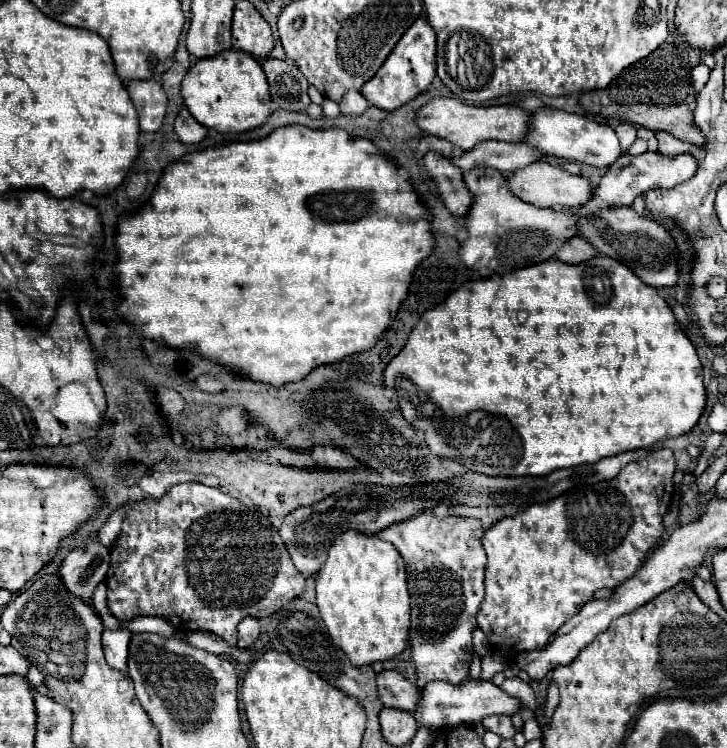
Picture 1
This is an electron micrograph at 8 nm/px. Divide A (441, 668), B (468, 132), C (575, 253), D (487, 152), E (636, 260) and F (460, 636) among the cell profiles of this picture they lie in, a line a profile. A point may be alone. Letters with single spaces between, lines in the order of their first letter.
A F
B
C
D
E

